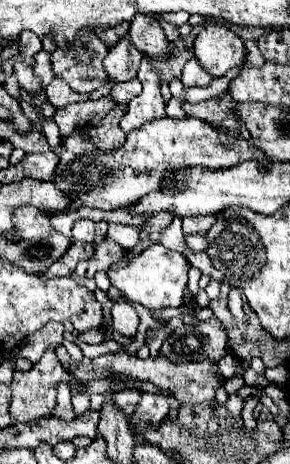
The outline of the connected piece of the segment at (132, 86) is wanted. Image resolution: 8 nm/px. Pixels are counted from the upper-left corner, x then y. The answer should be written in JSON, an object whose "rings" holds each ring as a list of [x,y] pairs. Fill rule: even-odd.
{"rings":[[[110,79],[108,85],[114,87],[112,99],[114,99],[118,105],[120,105],[120,103],[128,105],[128,103],[142,91],[142,85],[140,85],[138,79],[132,79],[132,81],[126,81],[126,83],[114,83],[114,81]]]}

